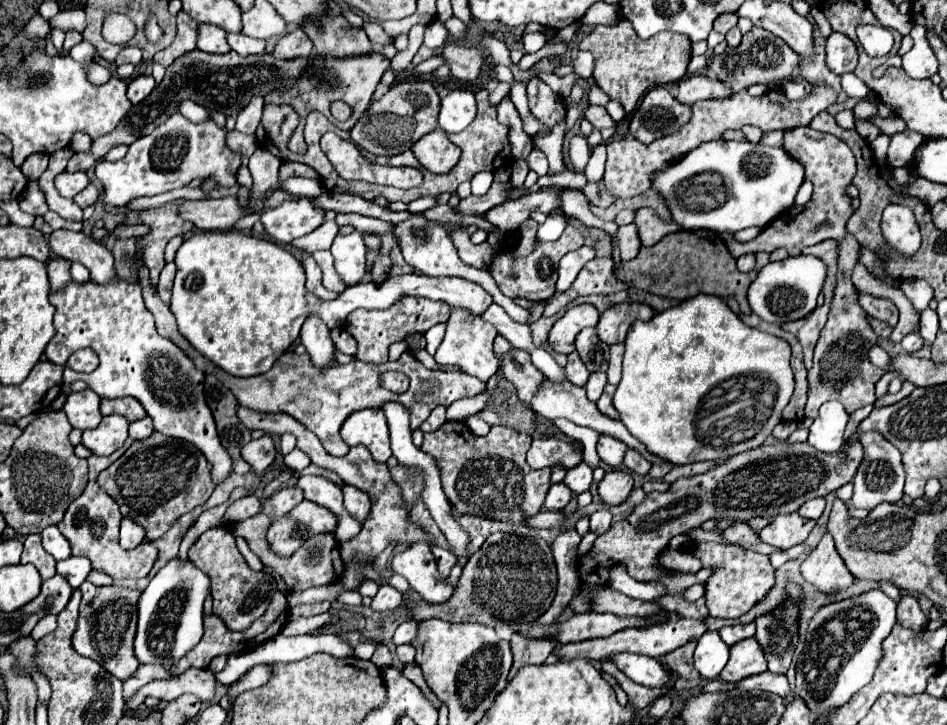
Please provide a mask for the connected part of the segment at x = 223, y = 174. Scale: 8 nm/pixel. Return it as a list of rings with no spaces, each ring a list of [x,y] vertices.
[[[176,114],[152,134],[138,138],[122,160],[100,160],[96,164],[96,176],[106,190],[106,212],[116,214],[134,198],[162,194],[180,188],[194,178],[214,178],[220,186],[226,188],[240,186],[236,180],[240,164],[240,154],[228,150],[224,144],[224,130],[218,128],[212,120],[204,124],[192,124],[182,114]]]

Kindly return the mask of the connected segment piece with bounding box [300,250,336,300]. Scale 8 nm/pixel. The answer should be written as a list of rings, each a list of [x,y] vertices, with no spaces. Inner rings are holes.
[[[300,252],[300,262],[302,262],[302,268],[306,270],[306,290],[316,294],[318,298],[324,298],[324,300],[330,300],[332,296],[336,296],[334,292],[328,292],[324,286],[322,286],[322,272],[318,268],[318,264],[314,262],[312,254],[310,252]]]

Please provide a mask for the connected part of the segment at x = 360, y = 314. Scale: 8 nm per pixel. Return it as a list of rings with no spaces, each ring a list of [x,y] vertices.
[[[404,296],[404,300],[398,300],[392,308],[386,308],[386,310],[356,310],[356,312],[352,312],[352,316],[348,316],[344,328],[358,342],[358,352],[356,352],[358,360],[372,362],[372,364],[384,364],[384,362],[388,362],[388,346],[392,342],[404,340],[408,334],[414,334],[414,332],[424,334],[434,324],[446,322],[448,312],[450,312],[450,306],[444,302]]]

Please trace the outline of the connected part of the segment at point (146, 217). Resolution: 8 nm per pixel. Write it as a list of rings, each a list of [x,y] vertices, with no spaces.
[[[174,200],[174,202],[168,202],[160,208],[144,210],[138,214],[140,224],[148,226],[150,232],[136,240],[136,256],[134,256],[134,262],[130,268],[136,282],[140,280],[138,272],[140,272],[140,266],[144,264],[150,270],[150,284],[152,284],[152,288],[156,288],[160,270],[166,264],[164,262],[164,248],[166,248],[168,240],[172,236],[186,234],[194,228],[192,222],[182,220],[178,214],[178,208],[182,202],[184,200]]]

